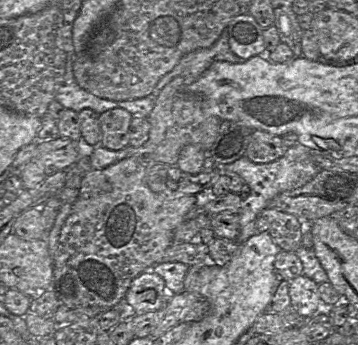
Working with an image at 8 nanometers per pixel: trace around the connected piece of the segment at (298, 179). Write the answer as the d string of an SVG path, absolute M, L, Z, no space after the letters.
M297 143L288 147L283 156L269 163L257 164L243 156L231 164L218 166L222 171L226 171L225 173L239 175L250 188L249 195L242 200L242 207L239 212L240 233L236 240L239 245L256 233L257 217L263 209L268 207L272 199L280 193L305 185L322 170L319 169L319 165L313 161L313 152L320 151Z

